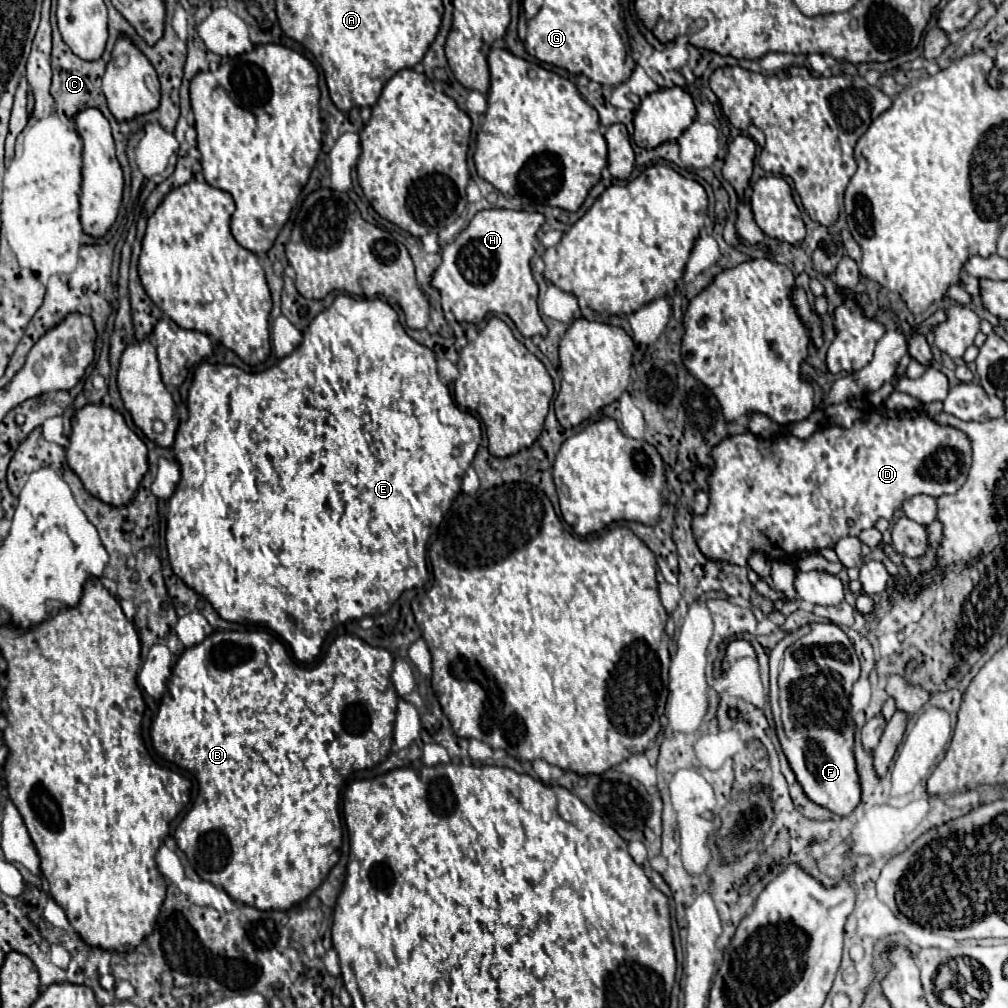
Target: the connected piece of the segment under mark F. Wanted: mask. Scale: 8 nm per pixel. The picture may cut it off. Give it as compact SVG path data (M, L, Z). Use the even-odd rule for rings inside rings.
M834 623L804 625L802 629L788 633L770 653L770 677L776 677L778 683L780 721L786 737L790 739L790 745L782 745L782 751L790 769L796 773L796 781L800 783L804 795L812 803L840 817L850 815L858 807L862 793L854 759L854 721L850 715L850 691L858 675L860 661L856 651L846 633Z

